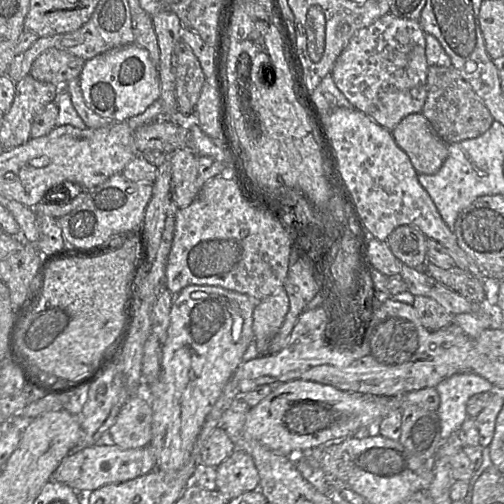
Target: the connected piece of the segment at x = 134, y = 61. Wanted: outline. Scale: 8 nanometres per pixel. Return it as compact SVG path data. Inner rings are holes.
M136 43L85 61L79 84L87 106L112 122L124 122L144 113L161 95L158 68L150 59L149 52Z

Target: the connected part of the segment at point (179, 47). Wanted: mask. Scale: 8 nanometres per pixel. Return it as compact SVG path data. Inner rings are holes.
M179 41L175 46L176 100L178 110L186 116L193 116L206 77L199 60L188 44Z

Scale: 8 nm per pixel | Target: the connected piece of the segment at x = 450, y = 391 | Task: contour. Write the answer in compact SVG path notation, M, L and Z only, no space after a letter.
M474 373L455 374L435 389L440 396L437 414L441 423L441 436L447 439L457 433L468 418L466 404L470 397L481 392L494 393L494 386L485 378Z

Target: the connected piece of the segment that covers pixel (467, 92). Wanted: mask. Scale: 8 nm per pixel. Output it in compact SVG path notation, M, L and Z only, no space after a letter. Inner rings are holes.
M453 66L428 68L427 97L420 113L448 145L482 135L494 121L483 101Z

